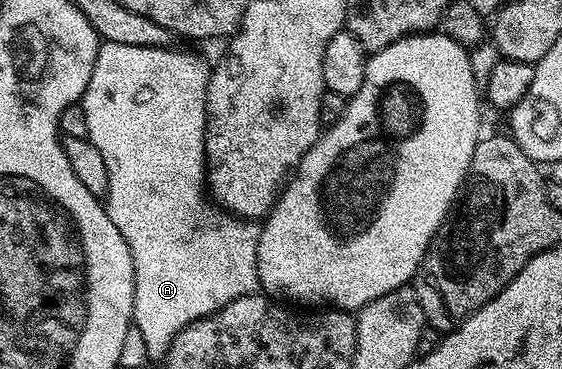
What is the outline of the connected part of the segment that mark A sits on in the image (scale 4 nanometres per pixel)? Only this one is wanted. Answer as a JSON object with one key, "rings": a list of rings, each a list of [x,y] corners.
{"rings":[[[102,41],[98,46],[96,67],[92,71],[92,79],[88,83],[81,104],[84,115],[88,119],[86,136],[104,155],[104,167],[108,167],[108,191],[104,198],[107,217],[112,219],[115,230],[124,235],[124,243],[128,243],[130,264],[132,266],[132,302],[134,315],[133,328],[138,329],[144,337],[144,343],[150,351],[165,350],[185,325],[198,321],[201,317],[210,317],[218,309],[223,309],[241,297],[250,293],[258,293],[258,234],[259,226],[253,220],[235,217],[223,211],[217,204],[208,200],[206,184],[206,85],[210,81],[210,69],[194,53],[181,53],[175,47],[132,47],[128,43],[112,43]]]}

